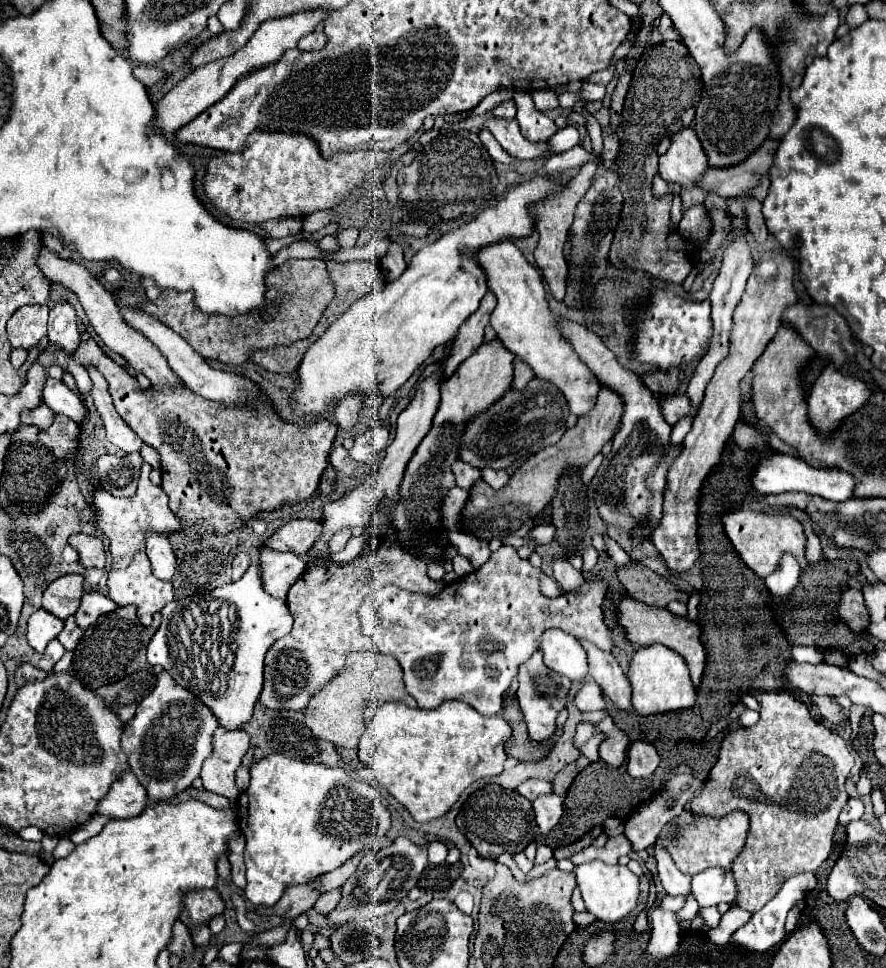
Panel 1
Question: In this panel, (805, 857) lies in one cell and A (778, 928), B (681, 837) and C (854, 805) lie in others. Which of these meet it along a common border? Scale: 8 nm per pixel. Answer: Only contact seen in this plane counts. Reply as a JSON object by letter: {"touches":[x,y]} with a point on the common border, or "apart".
{"A":{"touches":[781,888]},"B":{"touches":[725,816]},"C":{"touches":[842,809]}}

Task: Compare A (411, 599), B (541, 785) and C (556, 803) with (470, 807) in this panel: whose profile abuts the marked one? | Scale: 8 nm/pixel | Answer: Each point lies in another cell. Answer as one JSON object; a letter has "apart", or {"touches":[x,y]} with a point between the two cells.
{"A":"apart","B":{"touches":[523,796]},"C":{"touches":[534,818]}}

